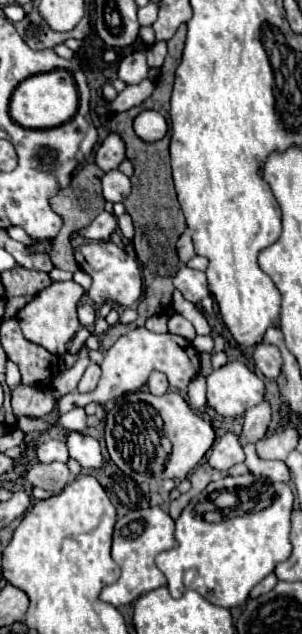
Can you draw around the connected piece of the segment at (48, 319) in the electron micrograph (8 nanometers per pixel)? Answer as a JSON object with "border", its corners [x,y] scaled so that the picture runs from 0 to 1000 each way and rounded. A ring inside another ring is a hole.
{"border":[[[172,445],[152,457],[132,457],[113,473],[99,473],[66,492],[60,492],[60,511],[73,517],[73,527],[106,543],[146,546],[172,558],[212,558],[225,539],[245,533],[245,527],[265,517],[265,508],[252,502],[252,483],[265,470],[278,467],[278,457],[245,445]]]}

